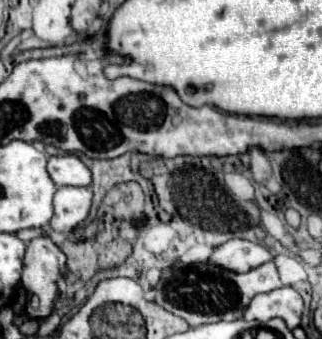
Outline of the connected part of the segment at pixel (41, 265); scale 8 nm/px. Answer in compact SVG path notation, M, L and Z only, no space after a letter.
M49 237L29 241L21 287L39 297L39 309L27 309L29 319L45 321L53 313L61 279L65 279L65 253Z

